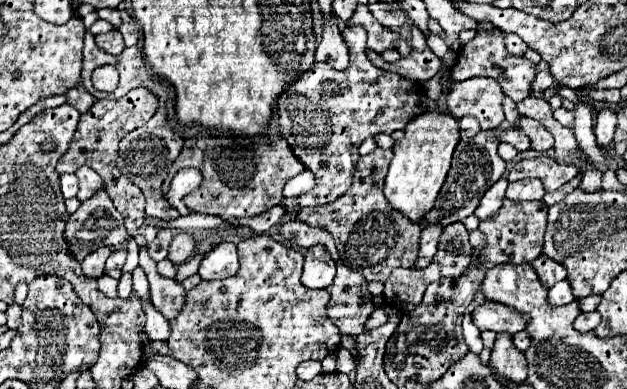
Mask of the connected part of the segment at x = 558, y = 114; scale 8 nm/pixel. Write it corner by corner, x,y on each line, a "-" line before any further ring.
572,96
572,102
574,102
574,110
566,110
560,107
553,112
554,118
572,130
572,134
576,136
578,140
578,146
580,150
584,152
584,156
598,164
598,166
606,166
606,156
602,154
600,146
596,144
596,136
594,136
594,112
592,112
592,106
578,100
578,96

